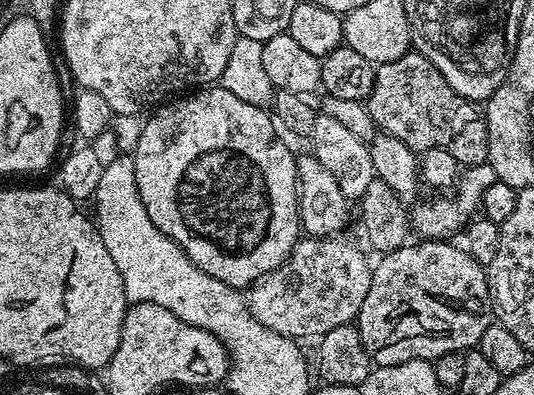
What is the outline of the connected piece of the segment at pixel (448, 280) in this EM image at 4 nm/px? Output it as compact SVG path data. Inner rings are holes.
M419 239L382 254L374 262L369 295L361 303L357 328L361 343L376 366L410 361L435 362L443 353L463 353L478 346L481 335L493 324L491 289L487 286L487 269L479 265L466 248L458 249L451 241Z

